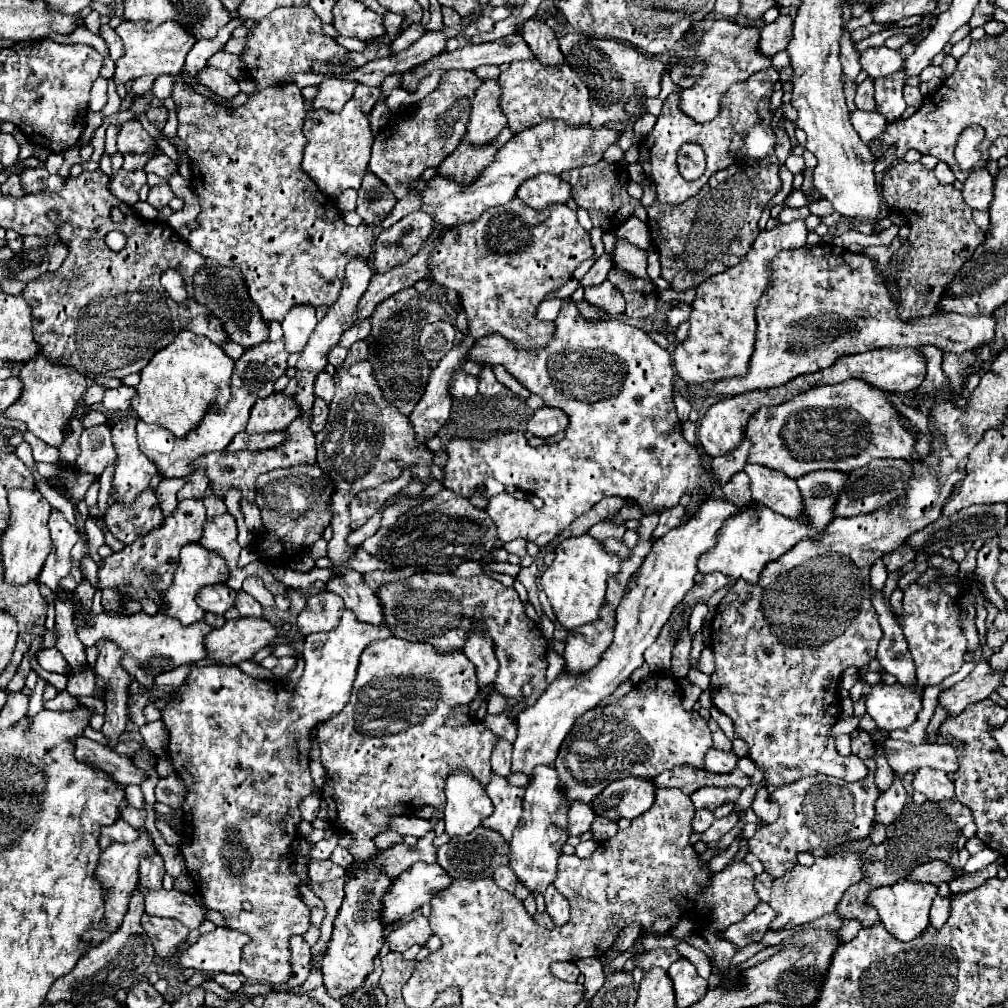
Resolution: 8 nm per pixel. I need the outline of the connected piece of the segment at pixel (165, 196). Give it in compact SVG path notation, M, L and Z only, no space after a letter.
M154 186L154 188L150 188L150 194L148 194L146 202L156 208L156 202L168 204L172 198L174 198L174 192L170 190L170 186Z

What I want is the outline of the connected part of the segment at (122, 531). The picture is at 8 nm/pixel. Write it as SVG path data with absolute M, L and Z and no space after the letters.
M146 488L132 504L112 504L104 518L108 530L120 542L134 542L140 534L148 534L164 522L158 498L152 488Z

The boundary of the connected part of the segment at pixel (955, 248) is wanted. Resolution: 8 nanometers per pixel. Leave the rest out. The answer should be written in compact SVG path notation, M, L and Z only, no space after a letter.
M896 162L894 166L890 166L884 172L882 178L882 196L886 198L886 206L890 210L900 210L910 226L910 244L912 250L908 252L904 266L902 266L902 274L900 274L900 318L902 320L912 320L912 318L920 318L920 316L932 316L938 314L938 304L946 292L946 288L954 282L956 272L960 272L962 264L966 264L966 260L970 260L970 256L974 254L974 250L978 248L978 244L982 244L984 240L984 232L974 224L972 220L972 210L966 206L962 194L950 184L944 186L934 178L932 170L924 170L920 162Z

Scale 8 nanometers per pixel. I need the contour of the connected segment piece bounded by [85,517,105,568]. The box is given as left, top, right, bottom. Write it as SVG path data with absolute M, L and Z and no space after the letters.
M89 517L85 522L85 529L89 540L89 554L99 568L103 564L103 558L97 552L105 543L104 533L97 526L97 518Z

